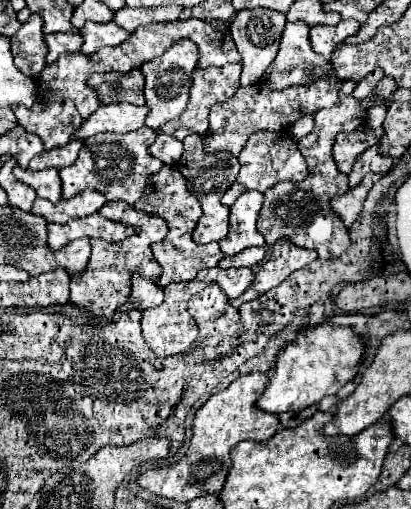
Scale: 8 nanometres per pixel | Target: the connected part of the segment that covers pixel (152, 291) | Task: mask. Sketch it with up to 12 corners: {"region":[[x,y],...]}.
{"region":[[138,268],[130,272],[132,292],[126,304],[146,310],[162,302],[156,280],[144,278]]}

